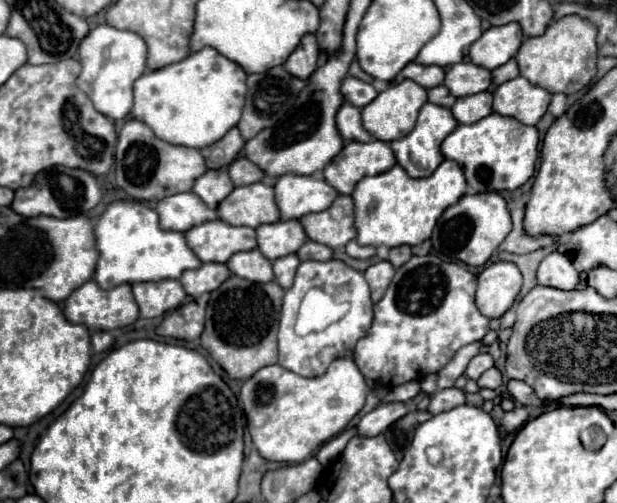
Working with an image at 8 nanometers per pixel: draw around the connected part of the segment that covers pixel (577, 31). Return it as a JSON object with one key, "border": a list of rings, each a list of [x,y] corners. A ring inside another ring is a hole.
{"border":[[[565,16],[549,24],[541,36],[527,38],[521,44],[515,56],[521,76],[527,78],[531,84],[545,88],[551,94],[579,92],[595,76],[595,64],[597,64],[595,36],[597,36],[597,28],[589,20],[583,20],[581,16]]]}

